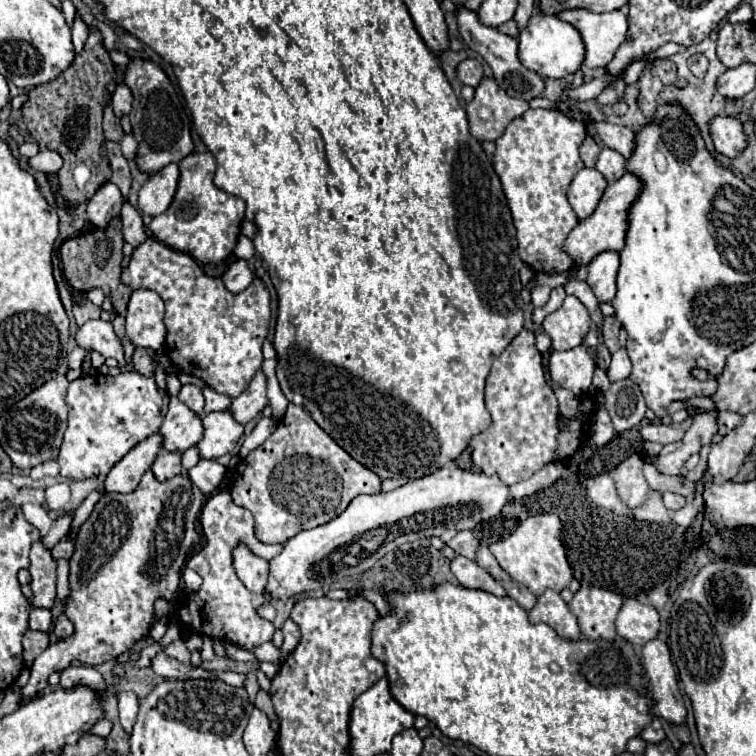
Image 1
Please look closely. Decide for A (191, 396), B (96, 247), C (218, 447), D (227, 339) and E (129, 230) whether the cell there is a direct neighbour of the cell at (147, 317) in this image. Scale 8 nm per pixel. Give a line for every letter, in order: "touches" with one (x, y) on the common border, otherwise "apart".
A: apart
B: touches (128, 302)
C: apart
D: touches (164, 311)
E: apart

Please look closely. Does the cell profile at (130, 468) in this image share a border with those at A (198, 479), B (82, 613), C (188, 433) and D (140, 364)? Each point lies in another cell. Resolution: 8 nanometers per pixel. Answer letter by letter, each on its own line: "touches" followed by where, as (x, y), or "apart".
A: apart
B: touches (132, 490)
C: touches (161, 439)
D: apart

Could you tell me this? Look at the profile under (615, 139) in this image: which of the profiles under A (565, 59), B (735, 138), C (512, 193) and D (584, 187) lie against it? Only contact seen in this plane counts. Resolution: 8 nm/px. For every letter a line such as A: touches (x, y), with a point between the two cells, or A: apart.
A: apart
B: apart
C: touches (585, 128)
D: apart

